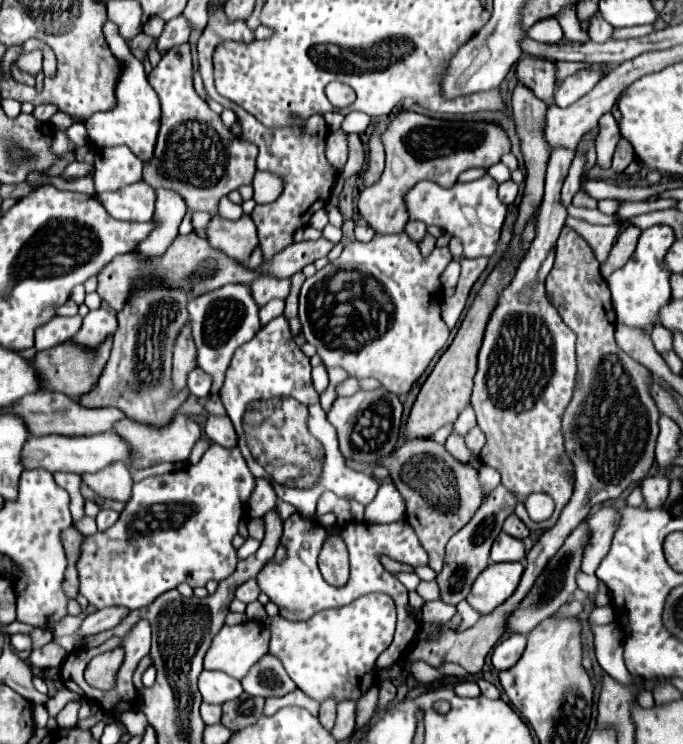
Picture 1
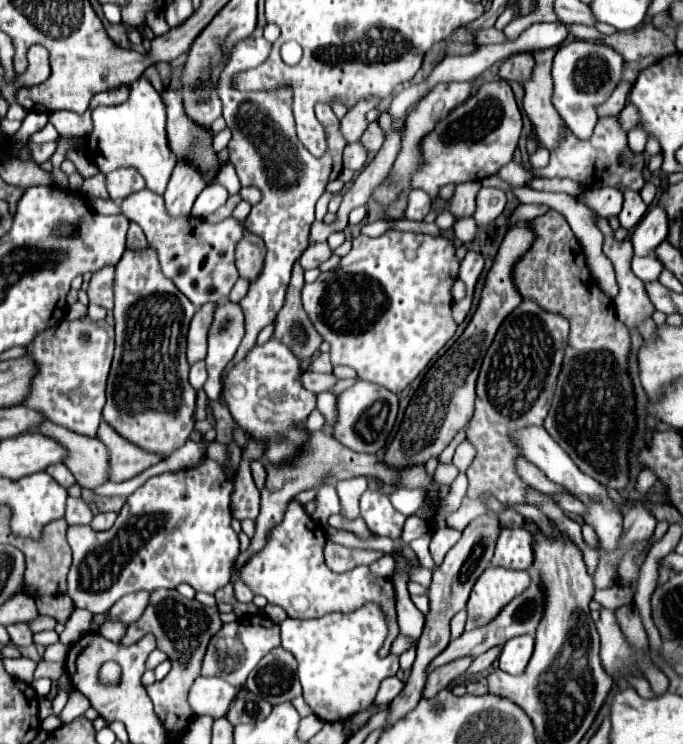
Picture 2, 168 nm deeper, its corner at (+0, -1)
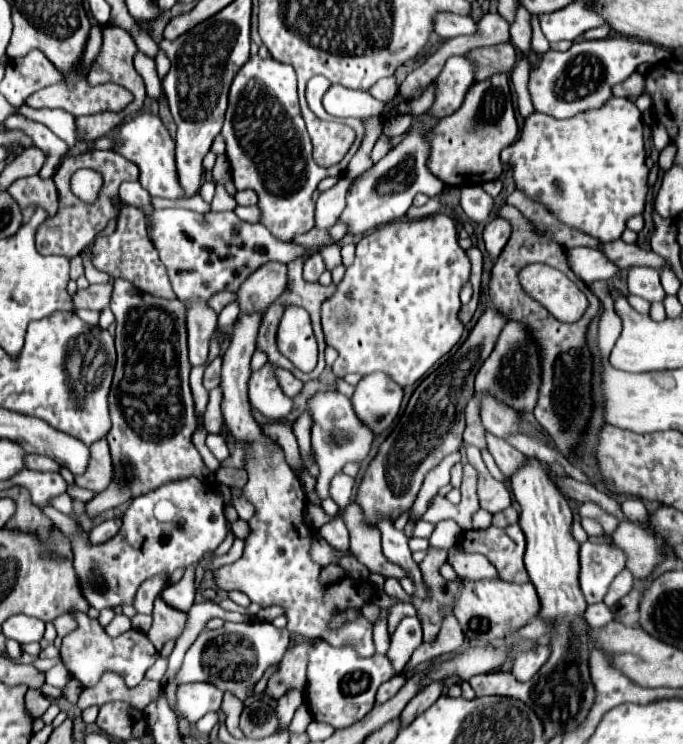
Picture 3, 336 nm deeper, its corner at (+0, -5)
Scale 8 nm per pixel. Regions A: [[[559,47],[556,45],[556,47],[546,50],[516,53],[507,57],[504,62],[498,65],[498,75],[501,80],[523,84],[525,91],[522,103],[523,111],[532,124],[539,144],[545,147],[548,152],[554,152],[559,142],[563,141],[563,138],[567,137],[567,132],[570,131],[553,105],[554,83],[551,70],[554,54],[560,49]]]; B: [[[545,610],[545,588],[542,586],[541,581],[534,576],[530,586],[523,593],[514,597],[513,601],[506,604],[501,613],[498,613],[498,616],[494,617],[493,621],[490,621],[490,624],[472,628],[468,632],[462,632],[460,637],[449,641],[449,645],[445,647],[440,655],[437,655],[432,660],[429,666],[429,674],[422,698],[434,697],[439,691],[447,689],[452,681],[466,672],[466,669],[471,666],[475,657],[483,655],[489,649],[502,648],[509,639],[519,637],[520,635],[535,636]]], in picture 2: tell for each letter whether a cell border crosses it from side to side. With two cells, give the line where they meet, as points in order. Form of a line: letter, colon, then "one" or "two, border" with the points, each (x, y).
A: two, border (533, 52), (532, 56), (535, 64), (531, 76), (522, 83)
B: two, border (473, 658), (466, 655), (460, 656), (434, 667), (429, 672)

